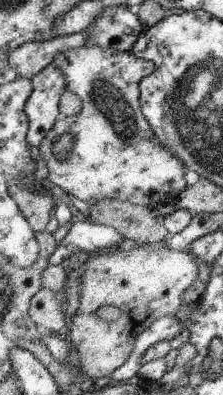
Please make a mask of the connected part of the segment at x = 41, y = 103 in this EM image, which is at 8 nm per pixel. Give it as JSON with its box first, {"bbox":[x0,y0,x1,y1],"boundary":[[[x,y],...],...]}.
{"bbox":[26,62,68,146],"boundary":[[[53,62],[34,79],[35,92],[26,109],[30,118],[30,146],[41,146],[44,138],[53,130],[56,122],[63,118],[60,104],[68,90],[64,72]]]}

